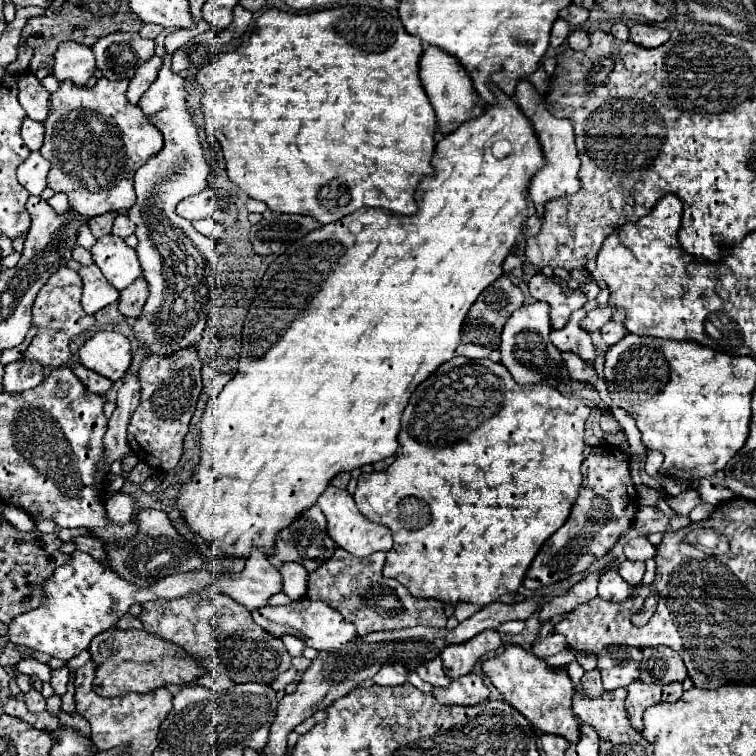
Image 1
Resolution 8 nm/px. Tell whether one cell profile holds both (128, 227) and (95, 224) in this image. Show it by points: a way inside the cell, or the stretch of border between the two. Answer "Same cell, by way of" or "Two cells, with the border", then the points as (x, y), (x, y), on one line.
Two cells, with the border (111, 233), (114, 220), (116, 219), (116, 216), (120, 215), (120, 213)

